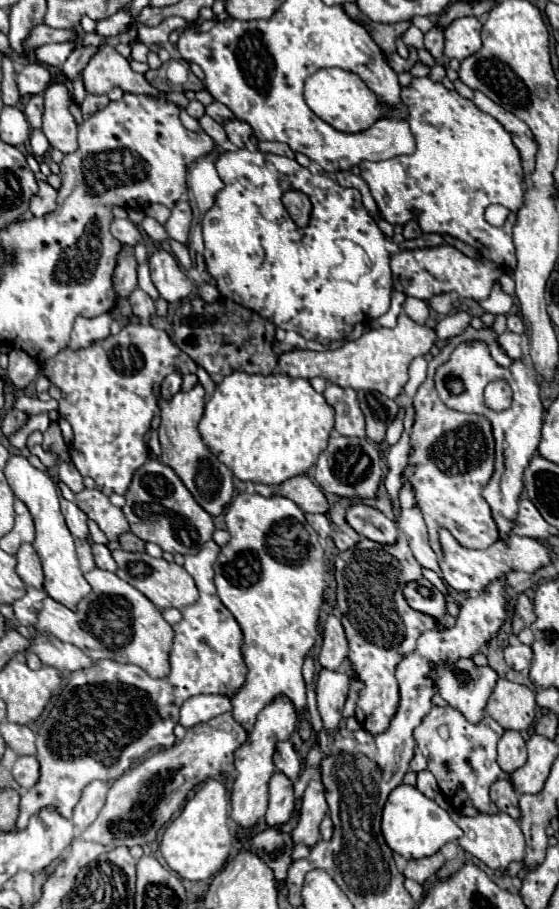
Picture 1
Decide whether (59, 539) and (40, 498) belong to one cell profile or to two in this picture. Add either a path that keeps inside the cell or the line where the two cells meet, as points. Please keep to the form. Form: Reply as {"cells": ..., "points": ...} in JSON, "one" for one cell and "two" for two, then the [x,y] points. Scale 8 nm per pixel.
{"cells":"one","points":[[54,528]]}

